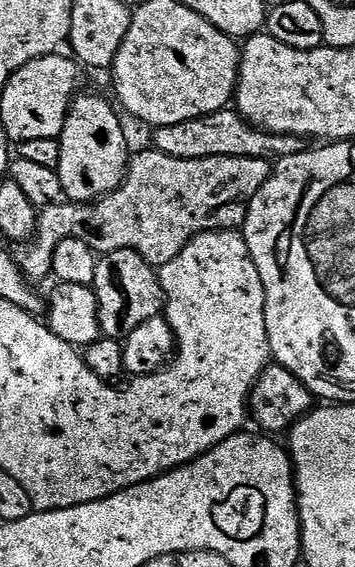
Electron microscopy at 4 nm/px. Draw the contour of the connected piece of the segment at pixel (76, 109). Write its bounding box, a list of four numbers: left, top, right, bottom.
[58,95,129,202]

